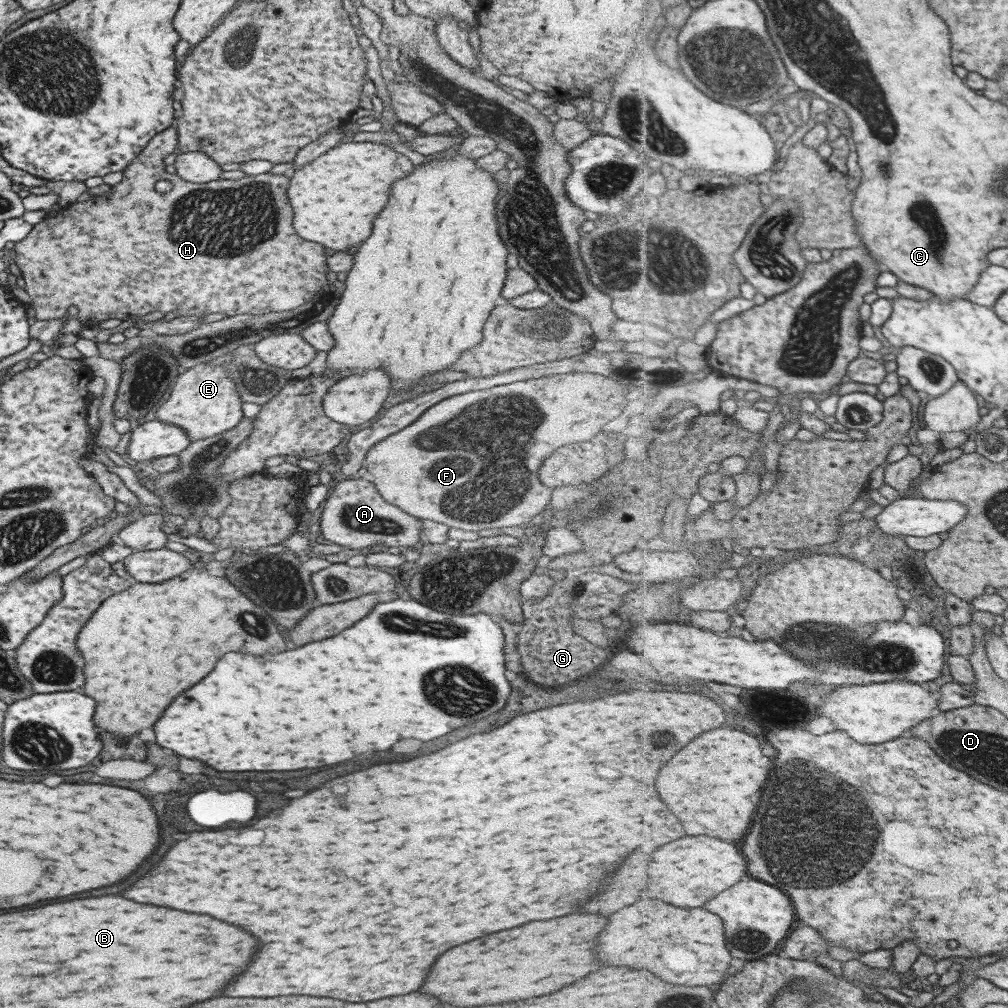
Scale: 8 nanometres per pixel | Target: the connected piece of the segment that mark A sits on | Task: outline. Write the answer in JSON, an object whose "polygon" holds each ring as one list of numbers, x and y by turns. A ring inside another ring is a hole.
{"polygon":[[351,476,338,482,323,502,319,516,322,537,329,543,347,548,367,548,367,546,417,547,423,539,420,536,421,521,409,516,400,508,382,500,372,482,362,480,360,476]]}

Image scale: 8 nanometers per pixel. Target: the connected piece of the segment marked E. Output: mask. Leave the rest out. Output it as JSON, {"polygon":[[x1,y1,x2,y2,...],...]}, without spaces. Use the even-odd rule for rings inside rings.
{"polygon":[[205,363,197,364,177,376,165,400,155,411,155,418,165,425,173,425,183,429,190,442,222,434,235,428,242,418,242,400,231,379,227,377,223,364,211,366]]}

